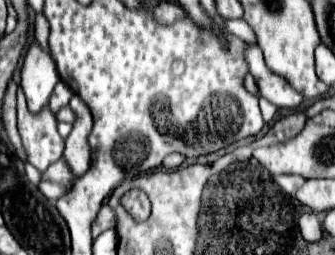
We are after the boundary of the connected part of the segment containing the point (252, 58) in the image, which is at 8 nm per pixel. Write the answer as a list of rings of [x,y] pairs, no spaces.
[[[246,43],[244,55],[246,55],[248,71],[254,75],[256,85],[258,85],[258,93],[262,99],[270,101],[272,105],[276,105],[280,109],[294,109],[302,103],[302,95],[298,91],[294,91],[282,77],[268,71],[258,45]]]

